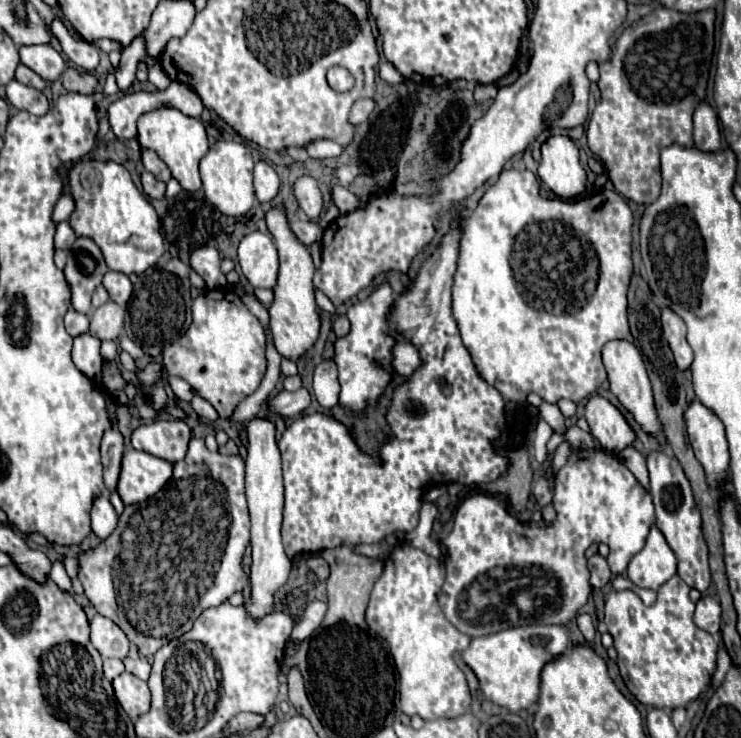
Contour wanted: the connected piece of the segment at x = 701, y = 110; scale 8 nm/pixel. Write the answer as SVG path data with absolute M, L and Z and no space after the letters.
M703 102L693 114L695 124L695 148L701 152L719 152L721 150L721 130L715 110Z

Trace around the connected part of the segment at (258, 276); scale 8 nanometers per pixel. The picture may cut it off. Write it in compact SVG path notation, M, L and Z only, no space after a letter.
M261 232L247 234L239 244L239 264L245 278L255 288L275 288L277 284L277 248L273 240Z

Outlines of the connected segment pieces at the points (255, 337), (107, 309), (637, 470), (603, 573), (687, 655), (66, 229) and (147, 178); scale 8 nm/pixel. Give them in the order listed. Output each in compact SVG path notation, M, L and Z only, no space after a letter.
M205 290L193 300L193 322L189 330L173 344L169 344L163 350L163 366L167 374L179 376L187 380L193 390L211 402L211 406L217 410L219 418L229 418L237 404L245 400L249 394L257 390L261 384L261 378L265 376L267 370L267 358L265 358L265 346L267 346L267 336L265 328L261 326L259 318L253 316L247 306L241 302L241 298L235 292L229 290Z
M105 302L103 306L95 308L91 316L91 328L89 334L99 340L117 340L117 336L123 330L123 316L125 310L115 302Z
M627 446L619 456L623 458L625 466L635 474L635 478L639 478L639 482L643 482L643 486L649 488L649 478L647 478L647 468L645 468L643 456L633 446Z
M599 554L589 558L589 572L591 572L591 586L603 588L611 580L611 570L607 566L607 560Z
M673 576L659 592L653 606L645 606L631 590L611 592L605 600L605 624L617 650L617 666L627 690L643 704L663 710L675 710L695 700L709 684L715 672L717 642L713 636L693 624L695 604L689 598L689 586Z
M61 222L61 224L57 226L57 232L55 232L55 248L69 250L75 240L77 240L77 236L75 236L75 232L71 230L69 222Z
M149 172L141 174L141 186L149 198L163 198L165 196L165 184L155 180L155 176Z

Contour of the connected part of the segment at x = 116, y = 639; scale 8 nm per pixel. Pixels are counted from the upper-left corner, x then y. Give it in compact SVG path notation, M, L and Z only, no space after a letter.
M95 614L89 622L91 626L91 644L99 650L103 658L125 658L129 652L129 640L123 630L109 618Z

